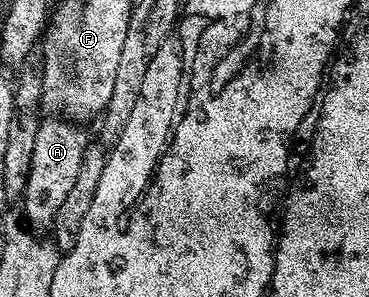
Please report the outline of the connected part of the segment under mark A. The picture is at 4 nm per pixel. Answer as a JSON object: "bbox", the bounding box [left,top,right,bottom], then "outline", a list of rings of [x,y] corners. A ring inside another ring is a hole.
{"bbox":[22,117,90,233],"outline":[[[64,117],[52,118],[56,119],[45,118],[38,129],[34,157],[30,161],[30,177],[22,196],[23,218],[27,226],[36,233],[47,232],[55,224],[58,209],[62,209],[62,201],[66,201],[70,188],[78,177],[78,169],[82,169],[84,150],[90,142],[90,136],[80,128],[79,122],[69,121]]]}

